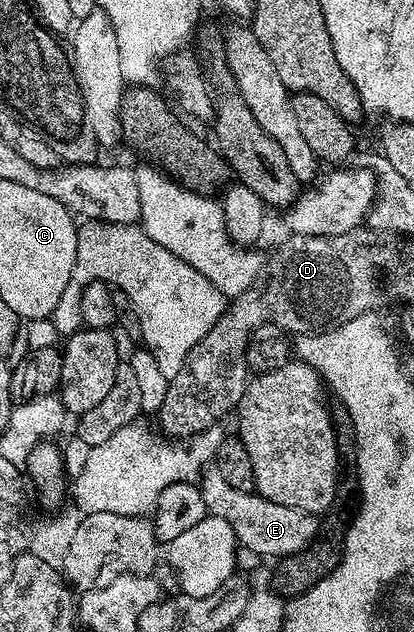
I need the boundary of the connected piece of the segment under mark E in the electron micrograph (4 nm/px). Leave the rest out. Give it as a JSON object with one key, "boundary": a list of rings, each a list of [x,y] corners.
{"boundary":[[[214,465],[208,466],[202,472],[197,483],[201,497],[205,497],[207,514],[221,517],[233,528],[236,544],[255,555],[268,555],[271,561],[278,561],[286,555],[295,555],[310,547],[320,534],[320,520],[307,511],[302,511],[289,505],[277,505],[255,491],[233,489],[233,485],[225,482],[225,477],[217,473]]]}

